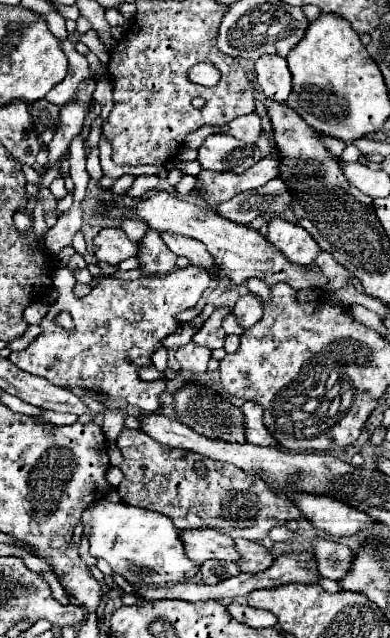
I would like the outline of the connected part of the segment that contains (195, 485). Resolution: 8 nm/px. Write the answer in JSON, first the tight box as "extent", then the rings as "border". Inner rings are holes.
{"extent":[116,429,302,541],"border":[[[124,429],[116,439],[116,445],[124,457],[120,463],[124,479],[116,489],[122,503],[158,511],[170,517],[180,531],[218,529],[234,539],[244,537],[250,541],[262,541],[272,527],[302,519],[302,513],[290,501],[276,497],[260,477],[246,475],[230,463],[202,459],[198,453],[174,447],[162,447],[162,443],[154,443],[154,439],[140,429]],[[196,461],[206,463],[208,477],[198,477],[194,469]]]}

